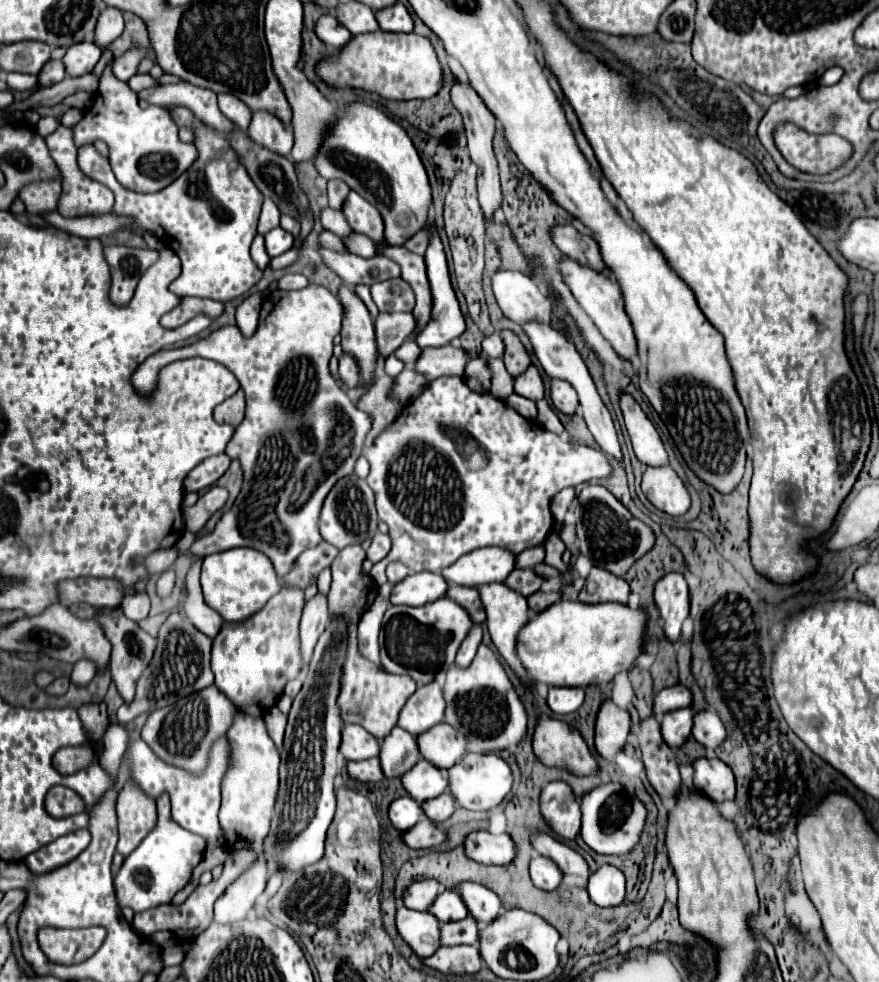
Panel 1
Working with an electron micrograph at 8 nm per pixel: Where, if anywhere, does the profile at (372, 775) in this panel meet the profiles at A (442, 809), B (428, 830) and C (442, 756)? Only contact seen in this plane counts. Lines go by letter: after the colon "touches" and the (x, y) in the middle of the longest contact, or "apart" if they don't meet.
A: apart
B: apart
C: apart

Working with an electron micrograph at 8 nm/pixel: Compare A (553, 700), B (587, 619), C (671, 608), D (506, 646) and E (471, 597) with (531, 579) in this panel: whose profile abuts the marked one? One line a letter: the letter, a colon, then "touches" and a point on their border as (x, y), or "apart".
A: apart
B: apart
C: apart
D: touches (515, 590)
E: apart

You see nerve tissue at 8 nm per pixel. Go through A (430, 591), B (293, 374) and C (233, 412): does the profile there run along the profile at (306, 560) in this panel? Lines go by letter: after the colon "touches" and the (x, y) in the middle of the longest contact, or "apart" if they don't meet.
A: apart
B: touches (297, 558)
C: apart

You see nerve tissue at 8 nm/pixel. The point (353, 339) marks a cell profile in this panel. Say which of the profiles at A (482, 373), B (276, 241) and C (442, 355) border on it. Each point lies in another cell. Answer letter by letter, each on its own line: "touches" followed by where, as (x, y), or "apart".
A: apart
B: apart
C: apart

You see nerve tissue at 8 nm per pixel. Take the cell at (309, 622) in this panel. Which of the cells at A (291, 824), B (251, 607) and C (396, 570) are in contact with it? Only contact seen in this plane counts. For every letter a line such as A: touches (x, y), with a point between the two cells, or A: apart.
A: touches (318, 640)
B: apart
C: apart

